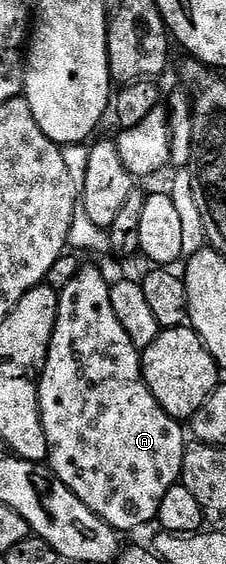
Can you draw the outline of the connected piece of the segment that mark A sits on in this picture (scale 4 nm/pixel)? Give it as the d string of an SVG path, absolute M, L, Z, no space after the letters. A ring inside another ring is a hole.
M95 267L81 268L59 291L57 325L53 329L47 360L43 362L39 377L39 416L47 438L46 462L51 463L50 474L58 482L67 486L98 519L104 519L119 533L131 531L134 527L143 527L146 523L154 524L158 520L161 497L165 497L165 493L169 493L169 489L180 482L183 474L183 452L185 450L183 431L185 435L185 427L180 420L174 419L172 415L165 413L165 409L161 409L161 405L148 389L143 379L140 348L135 347L133 341L129 341L129 335L125 333L125 329L121 329L121 323L117 321L117 315L113 313L111 283Z

